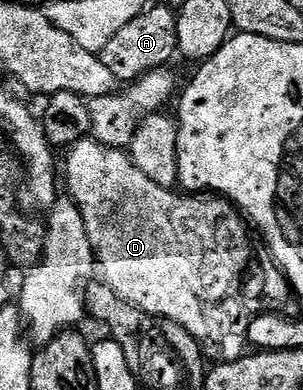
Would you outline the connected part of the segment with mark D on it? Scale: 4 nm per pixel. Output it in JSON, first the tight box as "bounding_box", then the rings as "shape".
{"bounding_box":[67,138,254,364],"shape":[[[85,138],[73,144],[67,149],[68,156],[68,192],[67,195],[78,206],[82,218],[86,222],[86,238],[90,238],[90,246],[96,255],[98,265],[98,276],[103,283],[118,294],[118,298],[126,298],[134,306],[138,306],[149,318],[159,318],[178,322],[178,326],[186,326],[186,331],[194,334],[198,346],[204,351],[205,357],[209,361],[225,364],[234,362],[245,355],[248,343],[249,317],[244,317],[244,308],[240,305],[240,283],[244,280],[244,271],[248,268],[248,263],[254,260],[254,243],[248,237],[249,225],[245,217],[241,215],[235,204],[227,198],[221,198],[216,194],[181,194],[171,188],[158,186],[158,182],[150,182],[142,170],[133,162],[131,155],[125,149],[111,148],[108,144],[101,144],[99,140]]]}

